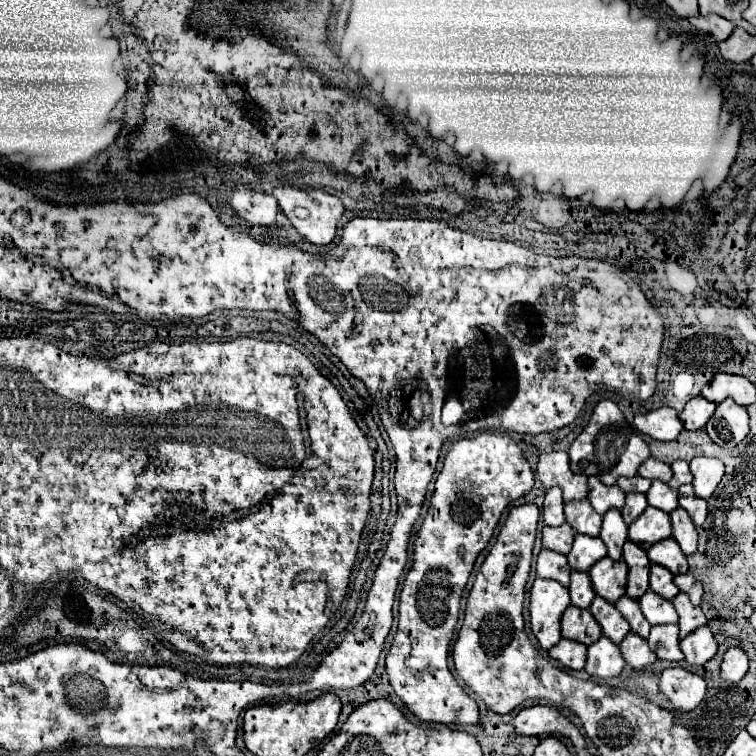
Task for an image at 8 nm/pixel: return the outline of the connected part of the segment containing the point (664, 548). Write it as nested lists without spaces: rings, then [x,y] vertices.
[[[673,538],[653,544],[647,550],[647,554],[649,554],[651,562],[665,566],[671,574],[685,574],[687,572],[687,556],[681,552],[679,544]]]

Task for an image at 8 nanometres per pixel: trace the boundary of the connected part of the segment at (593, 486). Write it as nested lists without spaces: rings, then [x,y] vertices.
[[[591,476],[589,478],[589,496],[591,506],[595,508],[597,514],[605,514],[609,508],[623,508],[625,506],[625,492],[613,484],[605,486],[599,478]]]

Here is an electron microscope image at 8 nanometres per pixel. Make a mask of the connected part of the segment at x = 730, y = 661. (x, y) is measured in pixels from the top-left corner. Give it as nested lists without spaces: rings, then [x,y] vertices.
[[[731,646],[725,652],[723,664],[721,664],[721,676],[727,682],[739,682],[747,674],[747,670],[749,670],[749,658],[747,658],[747,654],[741,648]]]

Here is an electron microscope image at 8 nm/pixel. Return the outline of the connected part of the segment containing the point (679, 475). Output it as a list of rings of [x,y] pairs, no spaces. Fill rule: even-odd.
[[[677,460],[677,462],[671,464],[671,468],[673,468],[673,478],[671,478],[671,482],[669,482],[671,488],[679,488],[679,486],[683,486],[683,484],[693,482],[693,474],[691,474],[691,470],[689,470],[689,462]]]

